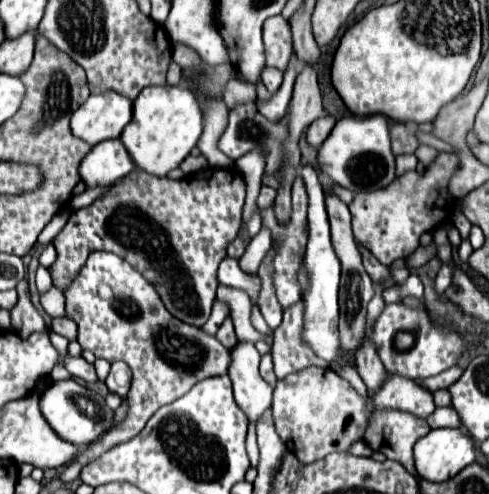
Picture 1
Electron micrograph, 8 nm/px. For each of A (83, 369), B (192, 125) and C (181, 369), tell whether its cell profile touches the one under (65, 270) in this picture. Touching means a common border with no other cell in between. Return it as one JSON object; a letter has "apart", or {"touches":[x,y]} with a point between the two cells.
{"A":"apart","B":{"touches":[149,172]},"C":{"touches":[141,275]}}

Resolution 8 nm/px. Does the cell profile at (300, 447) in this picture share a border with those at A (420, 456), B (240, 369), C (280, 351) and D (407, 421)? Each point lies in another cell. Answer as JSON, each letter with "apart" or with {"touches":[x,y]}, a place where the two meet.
{"A":"apart","B":{"touches":[272,397]},"C":{"touches":[303,368]},"D":{"touches":[366,427]}}

